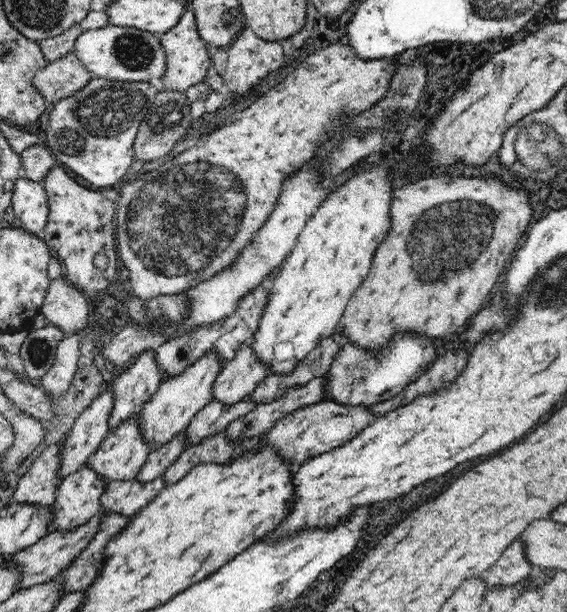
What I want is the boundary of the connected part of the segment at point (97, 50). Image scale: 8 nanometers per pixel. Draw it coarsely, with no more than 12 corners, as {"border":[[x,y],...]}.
{"border":[[112,24],[79,35],[73,54],[94,77],[160,80],[160,35]]}

